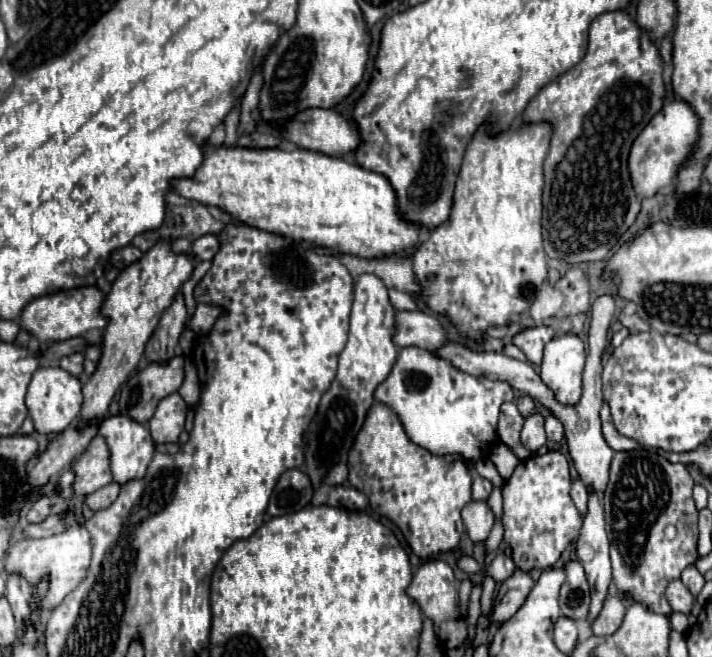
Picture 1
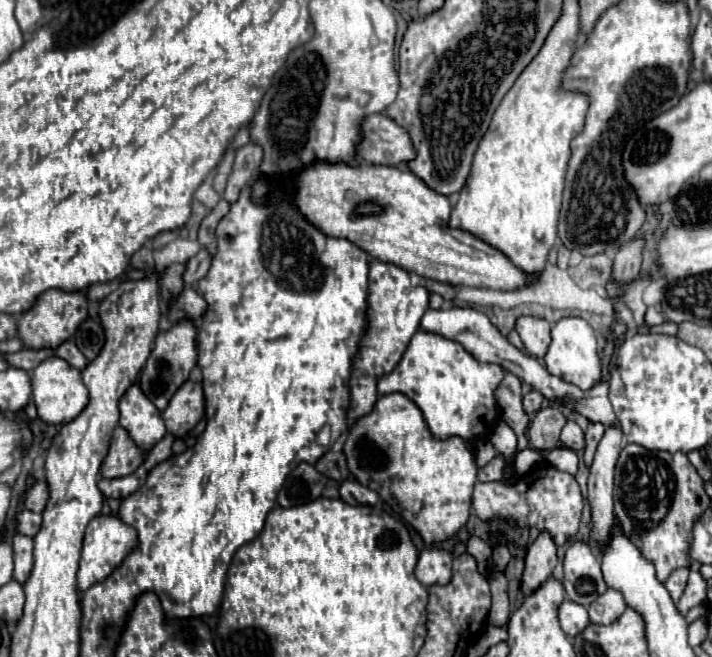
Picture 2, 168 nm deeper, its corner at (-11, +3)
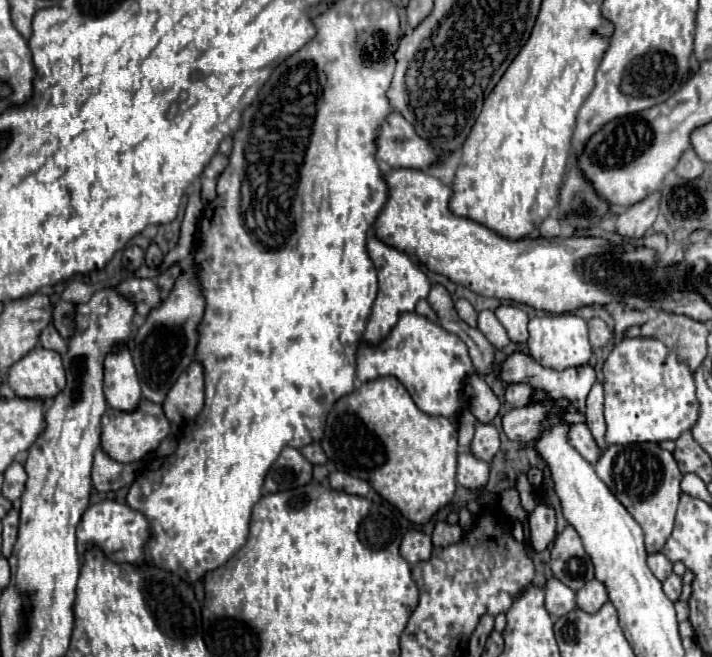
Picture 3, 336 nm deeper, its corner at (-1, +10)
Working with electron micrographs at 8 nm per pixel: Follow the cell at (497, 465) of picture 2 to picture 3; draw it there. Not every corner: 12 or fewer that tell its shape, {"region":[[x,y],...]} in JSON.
{"region":[[477,422],[471,452],[491,462],[499,450],[495,426]]}

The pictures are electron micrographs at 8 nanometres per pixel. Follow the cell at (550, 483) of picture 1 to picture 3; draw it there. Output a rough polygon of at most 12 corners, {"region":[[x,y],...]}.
{"region":[[469,450],[457,458],[457,482],[473,492],[487,484],[487,462]]}

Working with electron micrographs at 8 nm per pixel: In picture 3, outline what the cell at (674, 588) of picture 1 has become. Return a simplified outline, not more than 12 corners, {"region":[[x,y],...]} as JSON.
{"region":[[661,552],[649,554],[647,564],[657,580],[665,580],[673,570]]}

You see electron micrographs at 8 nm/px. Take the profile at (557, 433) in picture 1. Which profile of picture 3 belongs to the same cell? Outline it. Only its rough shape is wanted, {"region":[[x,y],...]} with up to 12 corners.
{"region":[[573,424],[569,442],[591,464],[603,454],[587,424]]}

